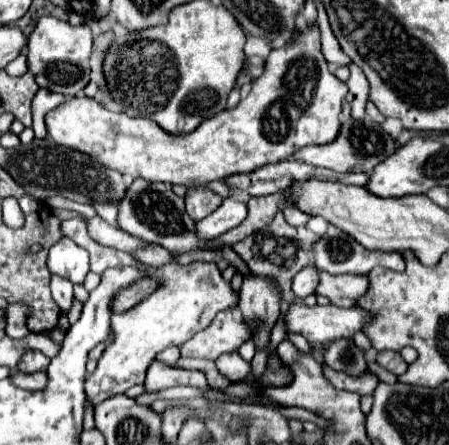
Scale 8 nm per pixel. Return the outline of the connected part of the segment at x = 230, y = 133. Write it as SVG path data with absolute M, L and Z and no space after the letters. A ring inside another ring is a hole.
M317 25L311 29L301 31L297 37L291 39L289 47L273 49L267 57L265 73L255 79L249 91L243 93L239 105L231 111L221 111L213 119L203 121L193 133L189 135L169 135L159 131L159 125L151 119L133 119L125 113L113 113L101 107L95 99L79 95L65 101L59 109L51 111L45 117L49 135L55 143L63 147L71 147L73 151L91 155L103 167L119 171L131 179L147 179L149 183L169 183L169 185L185 185L185 187L199 187L207 185L215 179L225 179L235 173L251 173L263 165L279 163L285 157L295 155L295 139L297 151L307 145L325 145L333 143L335 135L339 135L339 113L343 105L343 97L347 95L347 83L339 81L327 69L327 61L321 53L321 41Z

